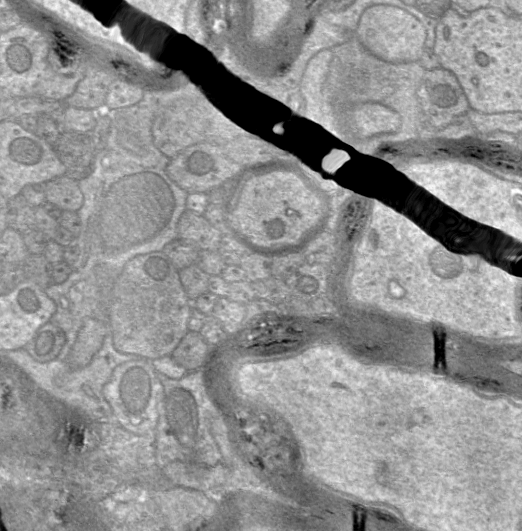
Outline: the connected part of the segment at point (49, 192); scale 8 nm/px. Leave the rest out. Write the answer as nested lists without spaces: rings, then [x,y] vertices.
[[[67,175],[56,177],[45,183],[45,197],[46,202],[57,205],[62,210],[76,212],[84,201],[78,181]]]

